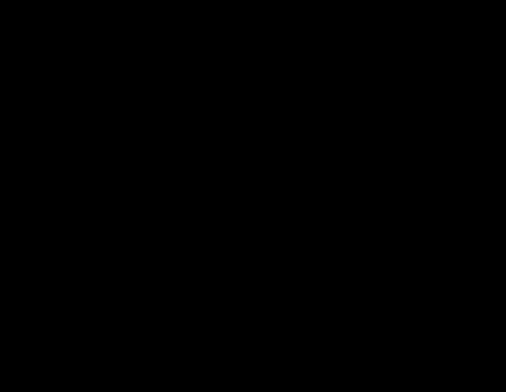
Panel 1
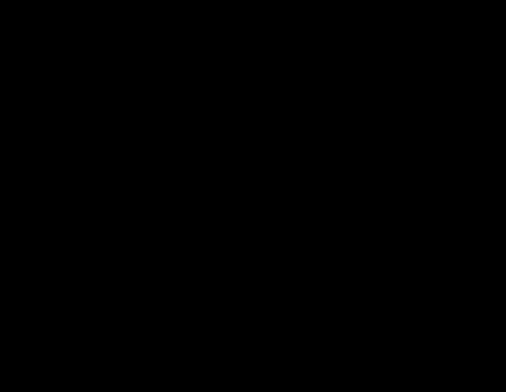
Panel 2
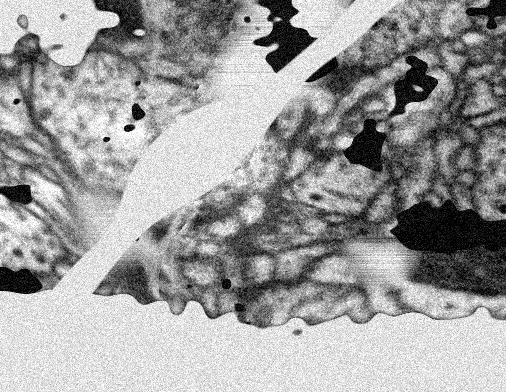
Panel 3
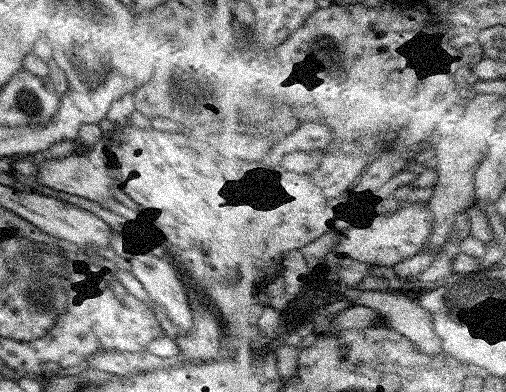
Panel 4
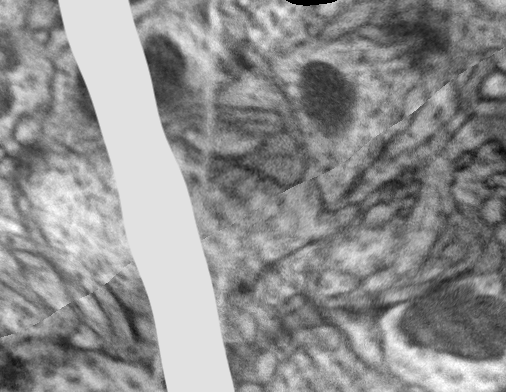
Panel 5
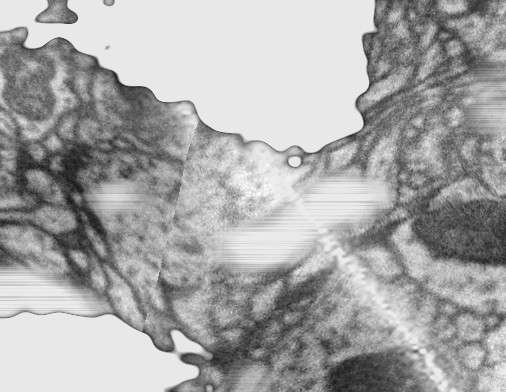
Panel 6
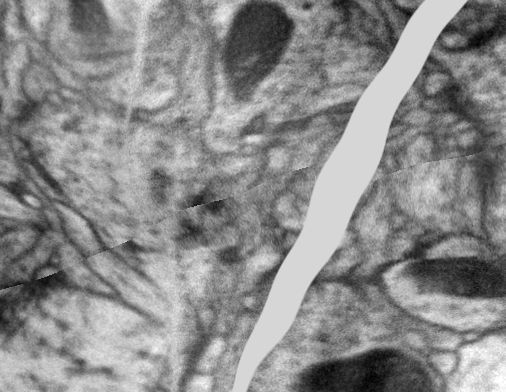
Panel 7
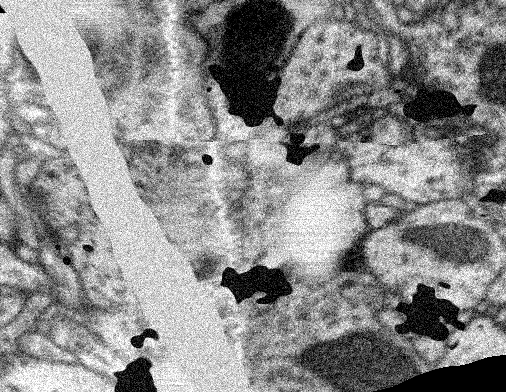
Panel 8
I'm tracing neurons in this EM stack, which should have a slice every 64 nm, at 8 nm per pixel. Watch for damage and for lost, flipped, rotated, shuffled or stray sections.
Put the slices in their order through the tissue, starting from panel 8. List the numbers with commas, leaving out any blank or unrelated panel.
8, 7, 6, 5, 4, 3

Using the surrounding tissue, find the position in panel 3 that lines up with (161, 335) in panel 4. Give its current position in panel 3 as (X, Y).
(64, 254)

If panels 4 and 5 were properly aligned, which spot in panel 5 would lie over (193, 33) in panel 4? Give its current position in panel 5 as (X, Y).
(184, 38)

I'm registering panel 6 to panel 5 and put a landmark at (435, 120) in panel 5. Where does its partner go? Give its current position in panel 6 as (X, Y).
(402, 49)

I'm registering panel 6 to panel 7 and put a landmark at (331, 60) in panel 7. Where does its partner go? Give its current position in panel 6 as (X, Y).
(377, 54)

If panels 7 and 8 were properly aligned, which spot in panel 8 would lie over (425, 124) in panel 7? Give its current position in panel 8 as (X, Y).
(396, 105)

